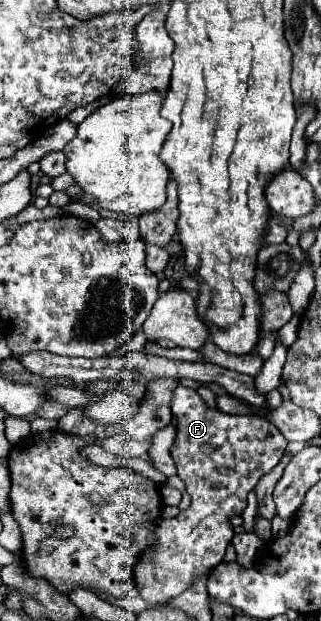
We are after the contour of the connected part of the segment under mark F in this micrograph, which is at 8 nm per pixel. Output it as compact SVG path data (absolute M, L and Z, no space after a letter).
M184 385L174 389L172 413L176 413L176 439L170 455L192 503L178 517L158 523L158 545L148 549L136 567L136 589L152 605L168 603L184 593L198 575L222 563L224 551L234 537L230 517L246 509L246 495L262 475L278 465L288 445L284 435L266 417L228 415L210 409L194 389Z

